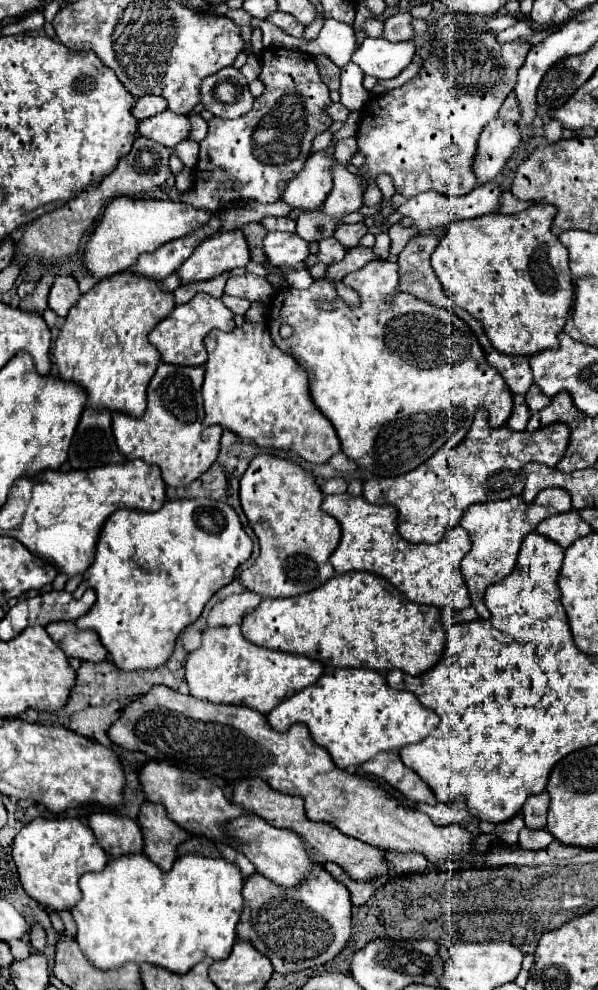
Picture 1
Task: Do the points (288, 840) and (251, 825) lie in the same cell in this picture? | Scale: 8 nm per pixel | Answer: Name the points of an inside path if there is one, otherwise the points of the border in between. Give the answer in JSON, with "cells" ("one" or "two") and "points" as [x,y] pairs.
{"cells":"one","points":[[268,843]]}

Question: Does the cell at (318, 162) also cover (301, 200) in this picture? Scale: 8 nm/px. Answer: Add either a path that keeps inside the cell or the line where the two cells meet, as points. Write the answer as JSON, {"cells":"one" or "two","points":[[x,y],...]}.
{"cells":"one","points":[[298,197]]}

